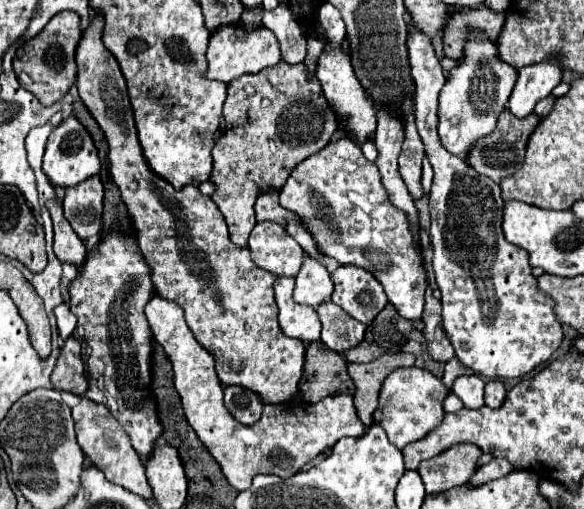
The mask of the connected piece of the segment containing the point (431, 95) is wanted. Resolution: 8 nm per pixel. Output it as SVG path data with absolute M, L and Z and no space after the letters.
M411 16L407 18L407 52L411 62L411 76L415 82L415 124L419 136L425 144L425 152L435 170L433 186L429 192L429 212L431 212L431 248L433 248L433 272L435 282L441 290L443 306L443 330L455 350L457 360L471 368L479 376L491 380L503 378L521 378L545 364L551 354L563 342L563 326L553 312L553 298L539 290L537 278L531 274L529 254L505 240L501 230L503 220L503 200L501 188L487 176L477 174L463 158L449 154L437 136L435 118L437 118L437 98L445 84L445 74L441 70L439 58L431 46L431 40L413 24Z

